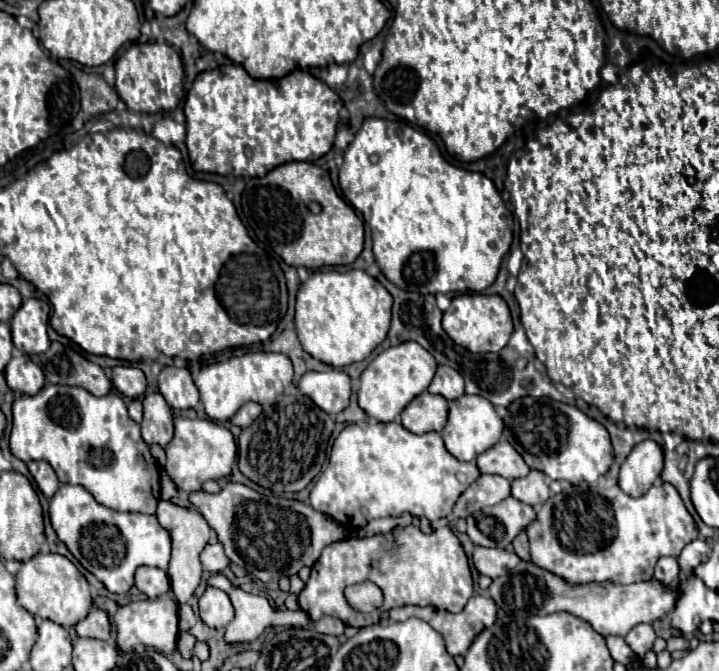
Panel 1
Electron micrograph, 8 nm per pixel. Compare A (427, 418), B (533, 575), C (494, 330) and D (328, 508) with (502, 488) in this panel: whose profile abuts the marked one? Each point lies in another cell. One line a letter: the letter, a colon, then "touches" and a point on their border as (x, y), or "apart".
A: apart
B: apart
C: apart
D: touches (463, 492)

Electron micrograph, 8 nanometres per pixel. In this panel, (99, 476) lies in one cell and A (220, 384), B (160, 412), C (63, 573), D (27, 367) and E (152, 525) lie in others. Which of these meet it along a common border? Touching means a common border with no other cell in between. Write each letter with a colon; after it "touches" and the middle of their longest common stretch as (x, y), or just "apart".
A: apart
B: touches (142, 437)
C: apart
D: touches (32, 394)
E: touches (102, 503)

